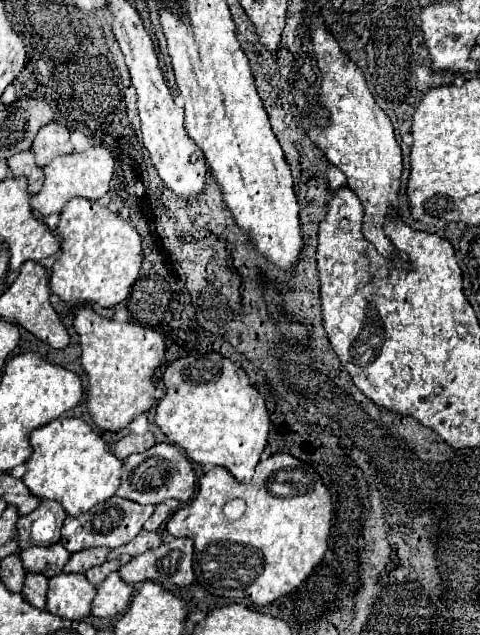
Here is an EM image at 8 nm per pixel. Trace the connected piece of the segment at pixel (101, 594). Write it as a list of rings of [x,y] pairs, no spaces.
[[[110,573],[110,577],[102,585],[98,585],[98,595],[92,603],[92,615],[96,617],[122,615],[132,601],[132,593],[134,587],[130,583],[122,581],[118,573]]]

